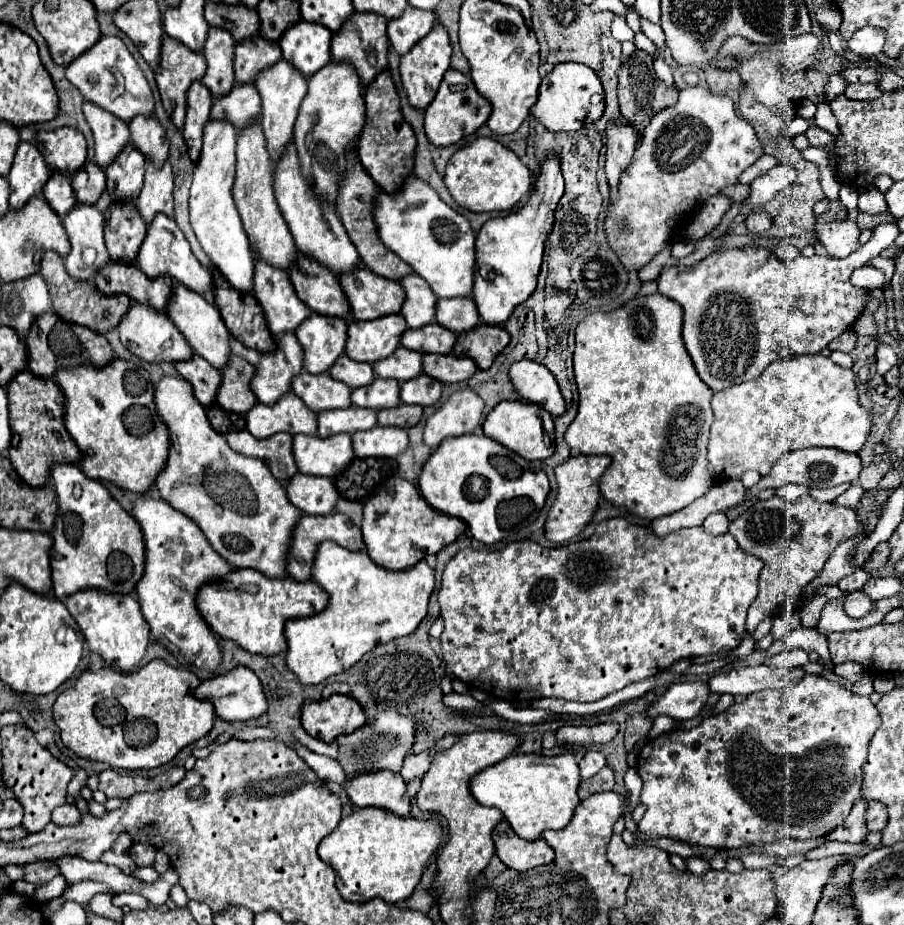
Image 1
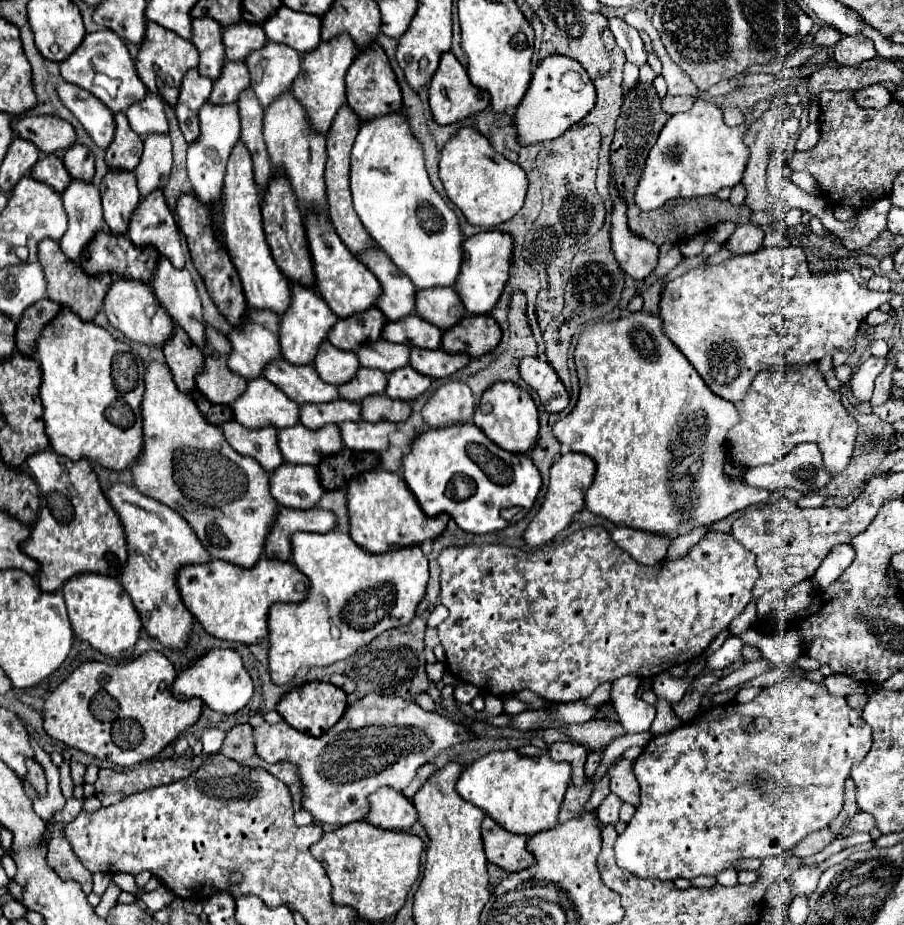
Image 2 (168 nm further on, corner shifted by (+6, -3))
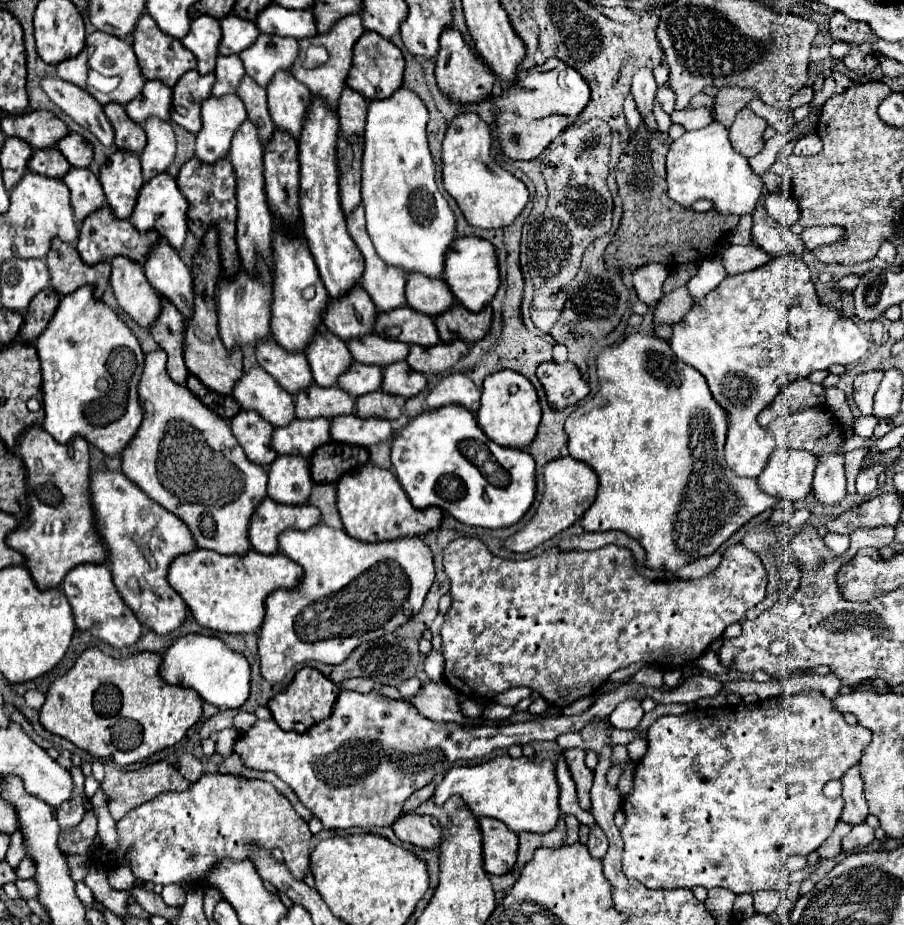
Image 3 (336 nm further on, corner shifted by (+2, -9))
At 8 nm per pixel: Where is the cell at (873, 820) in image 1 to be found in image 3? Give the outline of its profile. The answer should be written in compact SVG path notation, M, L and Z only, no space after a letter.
M866 822L854 826L844 838L842 838L842 850L844 852L854 852L858 848L868 846L874 840L874 828L870 828Z

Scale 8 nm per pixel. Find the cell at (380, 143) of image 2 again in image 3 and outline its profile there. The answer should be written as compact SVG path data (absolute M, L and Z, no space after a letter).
M400 88L386 100L372 100L368 104L368 118L364 128L364 154L362 154L362 206L366 212L368 234L374 242L378 256L402 268L406 274L424 274L428 278L444 276L444 260L452 240L456 238L456 218L446 198L438 192L434 180L434 162L426 140L428 110L422 100L408 88Z

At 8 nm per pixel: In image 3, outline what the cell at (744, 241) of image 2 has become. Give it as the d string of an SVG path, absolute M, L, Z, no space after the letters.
M754 242L746 244L746 246L728 246L722 256L722 264L730 276L760 268L760 266L768 264L770 260L772 260L772 256L768 256L768 252L764 252Z

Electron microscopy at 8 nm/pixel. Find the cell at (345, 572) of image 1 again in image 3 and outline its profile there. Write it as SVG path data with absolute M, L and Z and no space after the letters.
M318 524L306 532L286 530L280 534L278 542L280 550L304 568L304 578L296 590L272 592L266 600L266 618L258 632L258 654L260 672L270 684L282 682L294 666L304 662L342 664L356 646L376 640L386 632L394 632L420 612L434 582L432 552L418 536L380 544L360 544L360 540L354 540L344 530Z

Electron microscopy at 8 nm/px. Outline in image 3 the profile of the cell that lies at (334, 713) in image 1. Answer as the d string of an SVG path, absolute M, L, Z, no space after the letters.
M302 668L292 680L292 684L276 698L270 700L268 710L272 712L272 718L278 722L282 730L294 730L298 734L304 734L320 720L326 720L332 716L332 708L338 700L338 694L340 694L340 688L334 682L330 682L324 674L320 674L316 668Z

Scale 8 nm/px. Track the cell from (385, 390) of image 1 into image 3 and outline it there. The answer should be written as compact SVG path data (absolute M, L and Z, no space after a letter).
M352 362L350 370L344 376L340 376L338 386L344 392L348 392L352 398L358 398L368 392L376 392L382 386L382 370L378 366Z

